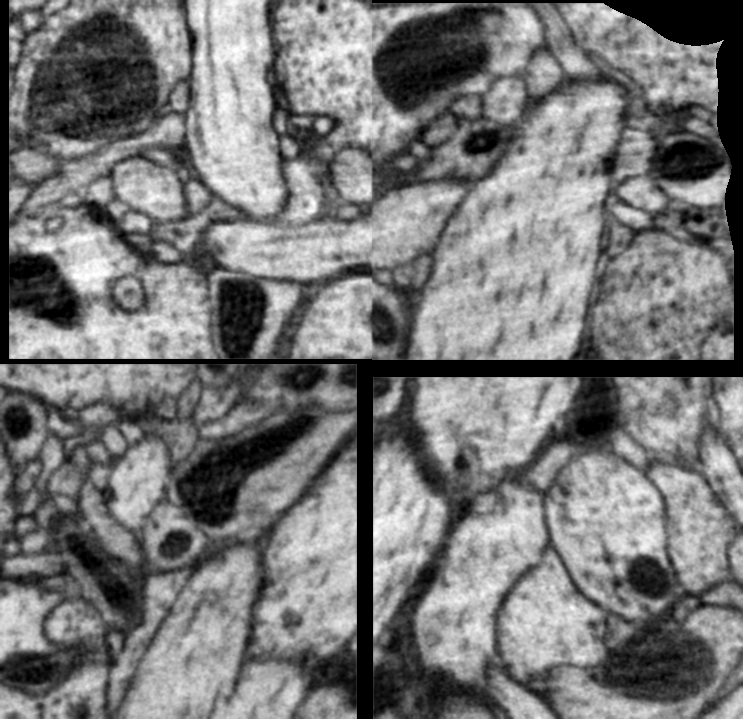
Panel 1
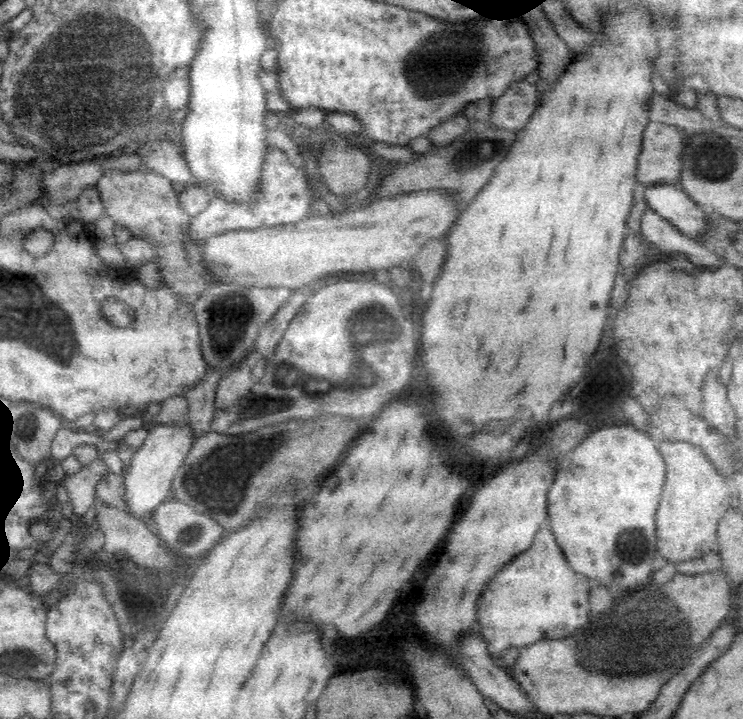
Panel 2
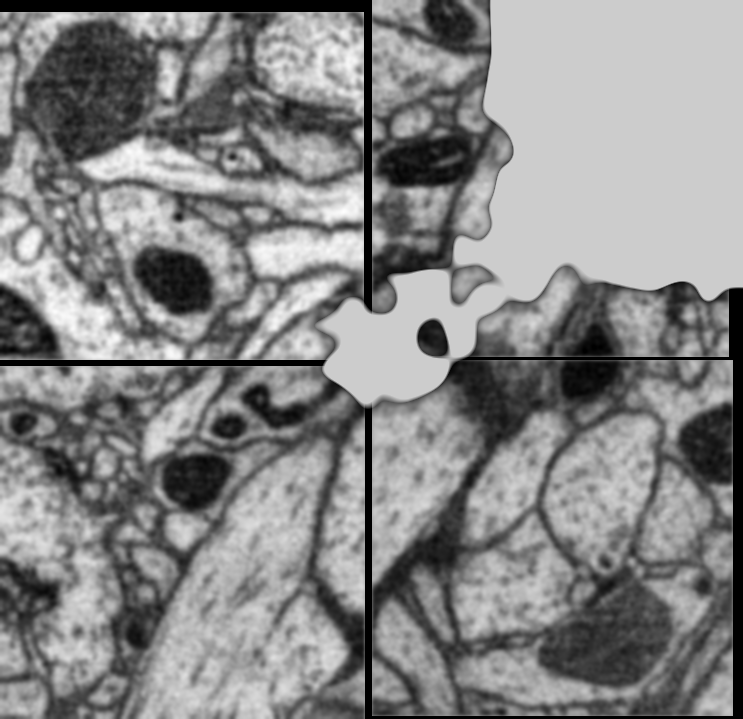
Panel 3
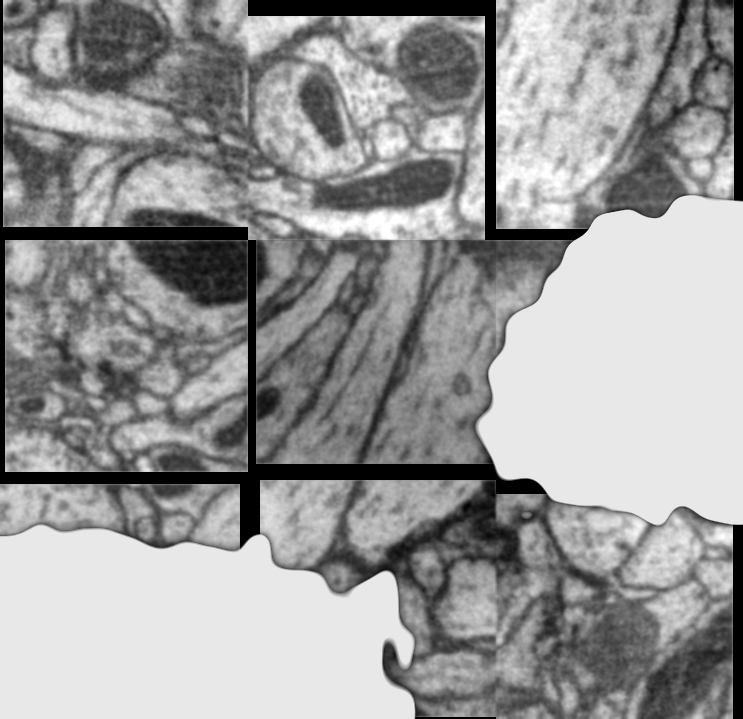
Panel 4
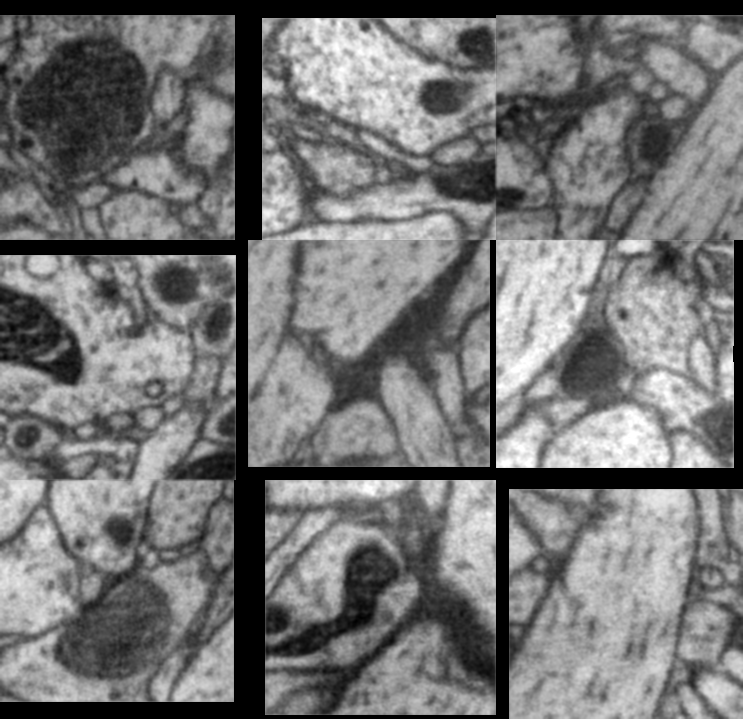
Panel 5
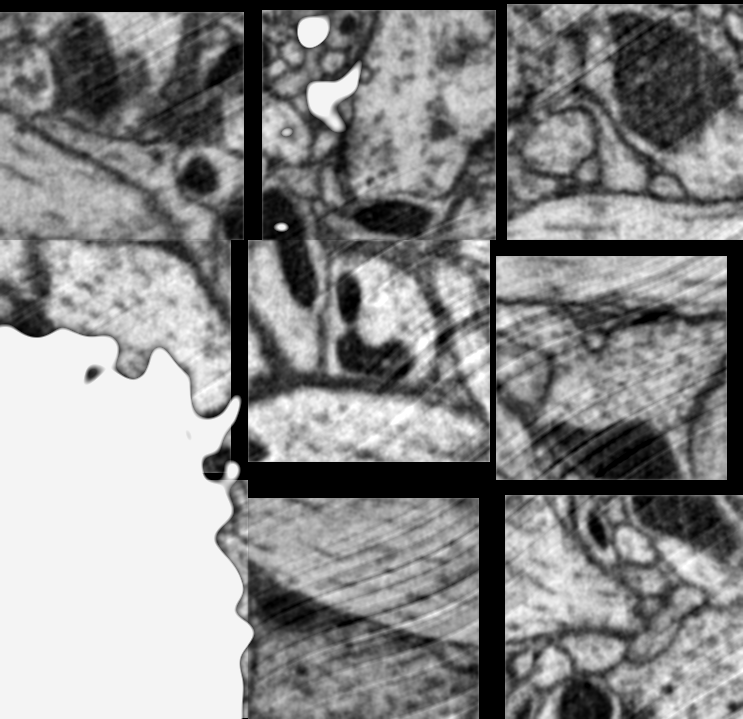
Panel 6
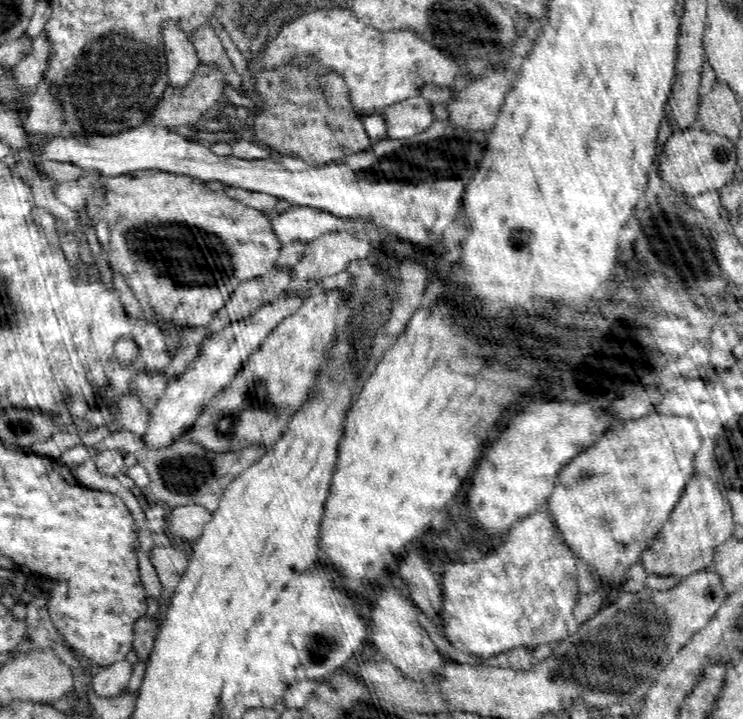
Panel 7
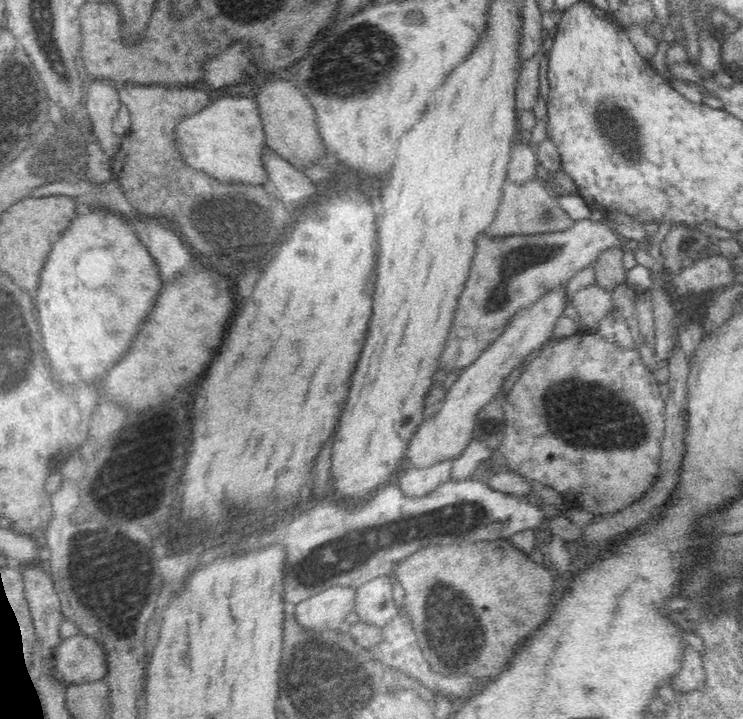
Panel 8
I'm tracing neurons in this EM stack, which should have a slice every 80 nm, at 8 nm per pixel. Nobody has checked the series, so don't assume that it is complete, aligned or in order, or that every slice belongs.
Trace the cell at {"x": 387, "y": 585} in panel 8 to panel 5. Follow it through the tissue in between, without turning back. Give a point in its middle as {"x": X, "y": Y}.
{"x": 456, "y": 153}

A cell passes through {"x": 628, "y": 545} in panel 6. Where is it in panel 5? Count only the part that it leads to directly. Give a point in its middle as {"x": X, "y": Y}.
{"x": 515, "y": 602}

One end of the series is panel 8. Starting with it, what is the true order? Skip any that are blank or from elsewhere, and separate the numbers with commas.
8, 4, 7, 3, 5, 2, 1, 6

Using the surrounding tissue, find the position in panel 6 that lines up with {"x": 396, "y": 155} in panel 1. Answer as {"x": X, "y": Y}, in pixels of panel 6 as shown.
{"x": 557, "y": 428}

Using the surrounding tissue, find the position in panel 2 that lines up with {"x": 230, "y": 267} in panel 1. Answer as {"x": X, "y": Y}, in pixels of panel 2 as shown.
{"x": 215, "y": 280}

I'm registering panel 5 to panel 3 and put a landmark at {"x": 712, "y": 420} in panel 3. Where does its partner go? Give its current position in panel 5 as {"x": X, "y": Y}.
{"x": 723, "y": 405}

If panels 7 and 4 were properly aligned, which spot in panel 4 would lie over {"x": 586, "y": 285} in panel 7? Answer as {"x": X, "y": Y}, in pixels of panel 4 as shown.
{"x": 552, "y": 251}

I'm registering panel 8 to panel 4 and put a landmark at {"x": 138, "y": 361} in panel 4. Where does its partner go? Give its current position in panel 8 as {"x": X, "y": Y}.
{"x": 609, "y": 307}

